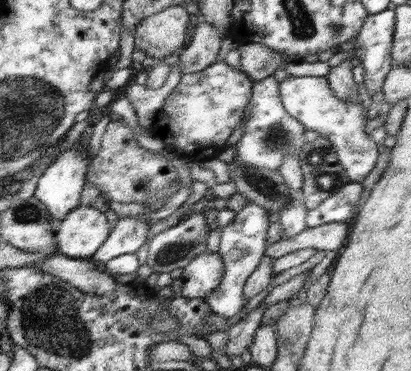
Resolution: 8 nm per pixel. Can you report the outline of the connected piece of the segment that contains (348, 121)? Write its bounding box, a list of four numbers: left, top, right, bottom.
[280,76,379,183]

